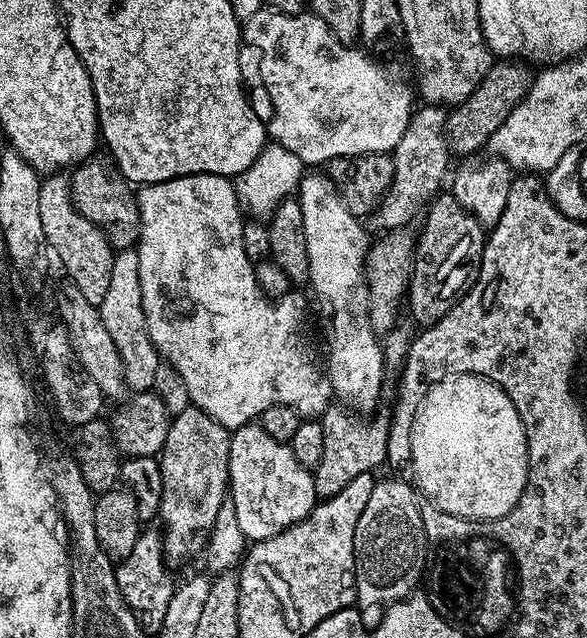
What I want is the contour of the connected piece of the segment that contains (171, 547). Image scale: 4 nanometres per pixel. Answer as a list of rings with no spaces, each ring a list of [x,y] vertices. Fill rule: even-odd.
[[[188,406],[167,425],[163,451],[157,459],[161,466],[161,504],[158,519],[163,519],[161,537],[166,563],[183,564],[207,547],[217,510],[225,503],[229,492],[227,467],[231,459],[231,438],[228,429],[221,427],[200,408]]]

